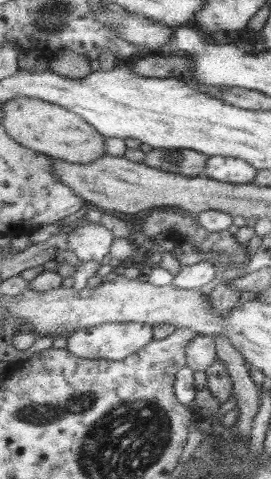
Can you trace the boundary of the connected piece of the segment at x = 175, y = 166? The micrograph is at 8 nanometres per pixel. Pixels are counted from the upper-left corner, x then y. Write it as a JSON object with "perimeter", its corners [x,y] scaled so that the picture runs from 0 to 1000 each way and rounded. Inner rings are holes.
{"perimeter":[[[557,309],[531,322],[520,338],[605,359],[657,361],[686,370],[753,370],[760,330],[749,319],[712,311]]]}

